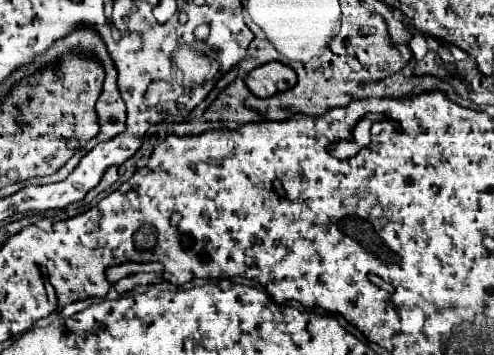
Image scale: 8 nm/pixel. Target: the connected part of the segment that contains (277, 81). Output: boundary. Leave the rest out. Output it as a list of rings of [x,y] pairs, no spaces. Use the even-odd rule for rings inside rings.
[[[272,61],[256,67],[246,75],[246,85],[256,97],[272,97],[296,85],[296,73],[292,67]]]

